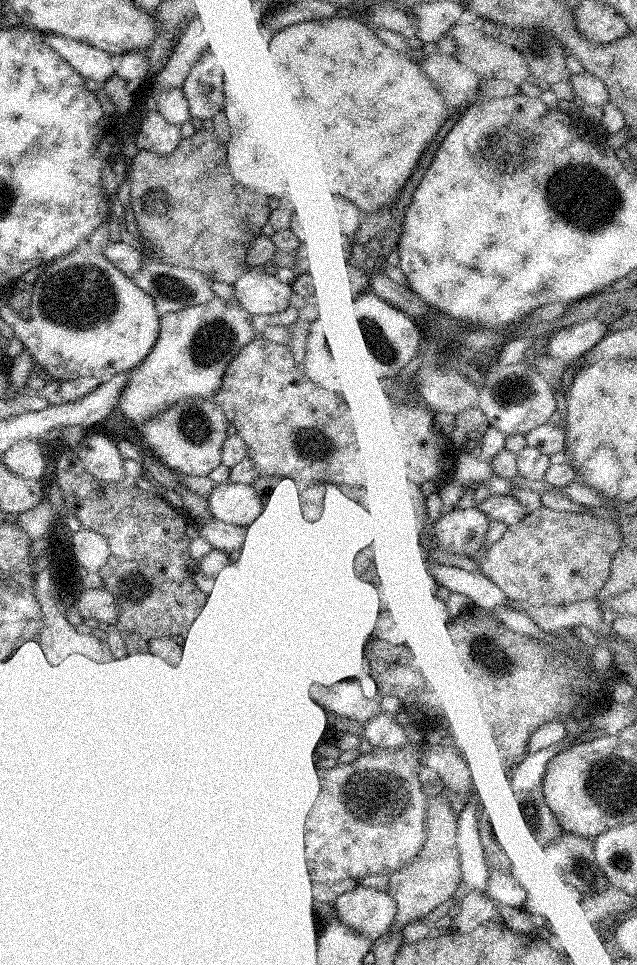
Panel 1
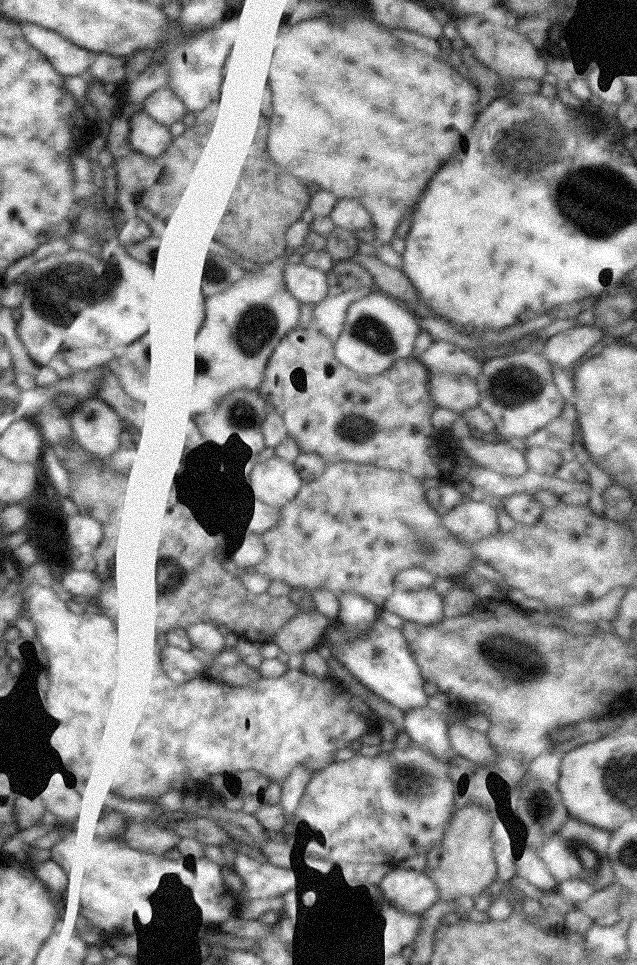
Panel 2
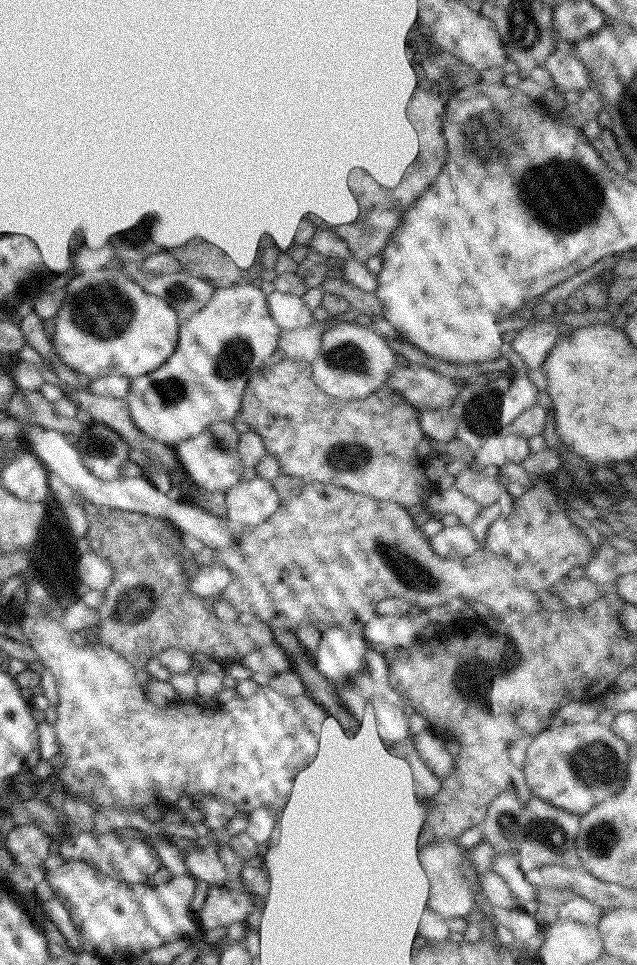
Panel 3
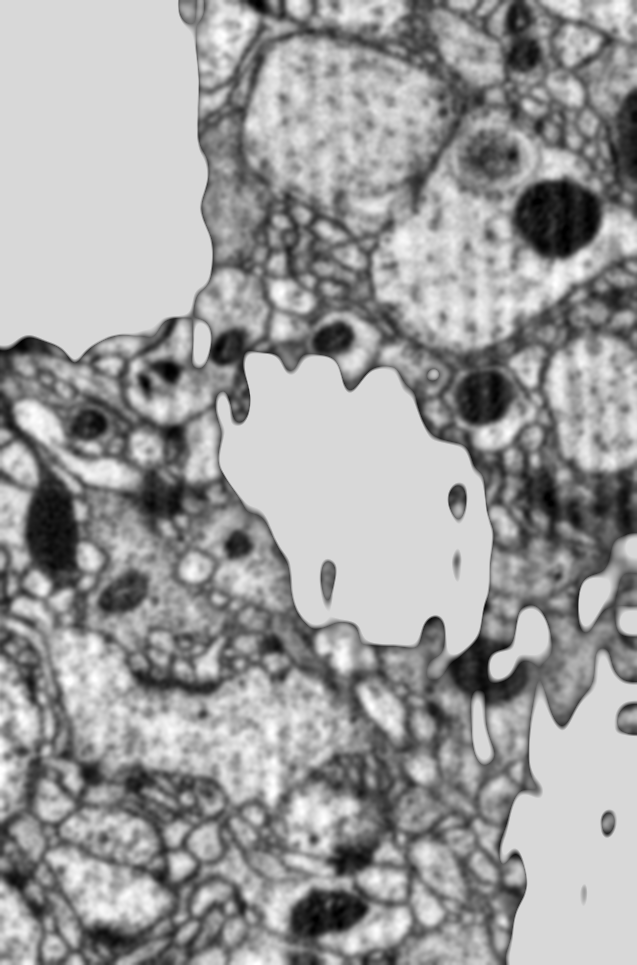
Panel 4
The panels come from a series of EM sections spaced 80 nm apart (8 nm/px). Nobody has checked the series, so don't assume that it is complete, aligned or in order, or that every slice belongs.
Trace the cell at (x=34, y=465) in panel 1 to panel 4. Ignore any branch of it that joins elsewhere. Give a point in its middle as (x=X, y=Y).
(x=18, y=461)

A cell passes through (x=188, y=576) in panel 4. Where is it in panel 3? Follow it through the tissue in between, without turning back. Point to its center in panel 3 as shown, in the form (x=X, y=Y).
(x=209, y=581)

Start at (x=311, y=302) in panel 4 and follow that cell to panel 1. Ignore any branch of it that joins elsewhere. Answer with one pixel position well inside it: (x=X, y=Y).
(x=261, y=295)

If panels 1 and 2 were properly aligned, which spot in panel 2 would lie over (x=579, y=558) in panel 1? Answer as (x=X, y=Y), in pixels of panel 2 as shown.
(x=606, y=556)

